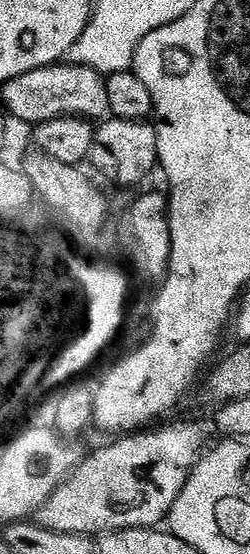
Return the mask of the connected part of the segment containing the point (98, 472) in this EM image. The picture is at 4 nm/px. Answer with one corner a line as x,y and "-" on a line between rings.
186,420
183,424
170,424
167,428
157,428
123,435
115,439
118,440
115,444
106,444
103,448
96,449
91,456
89,453
67,476
66,481
51,494
48,502
44,502
44,506
38,509
37,523
60,534
91,538
129,528
158,528
161,520
163,523
169,517
176,498
180,498
188,482
191,470
202,459
211,440
210,424
206,420

